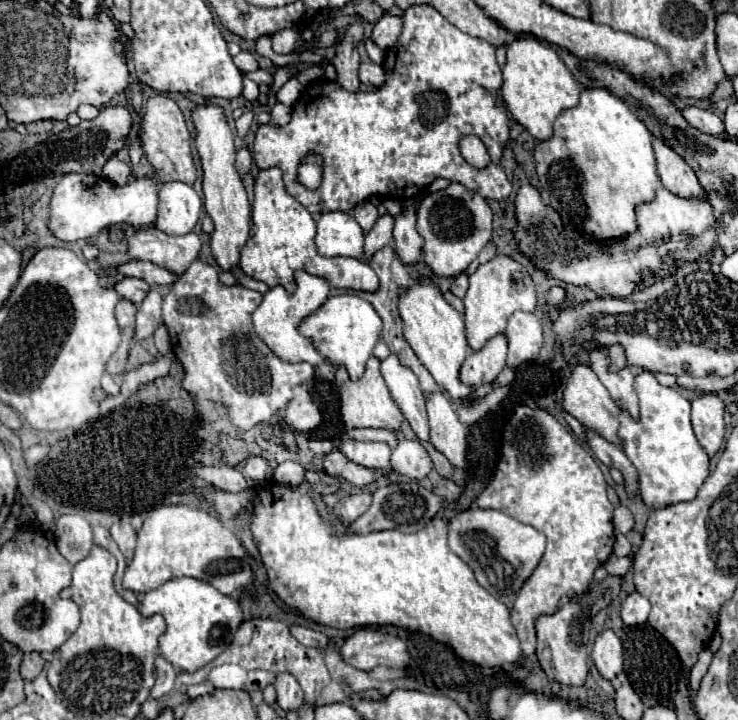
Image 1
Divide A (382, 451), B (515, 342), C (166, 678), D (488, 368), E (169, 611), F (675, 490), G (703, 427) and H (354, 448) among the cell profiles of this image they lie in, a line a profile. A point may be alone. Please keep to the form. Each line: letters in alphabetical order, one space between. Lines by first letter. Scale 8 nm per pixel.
A H
B
C
D
E
F
G

